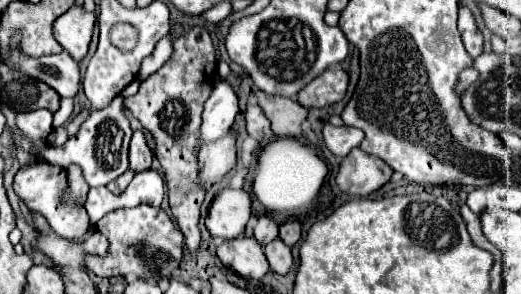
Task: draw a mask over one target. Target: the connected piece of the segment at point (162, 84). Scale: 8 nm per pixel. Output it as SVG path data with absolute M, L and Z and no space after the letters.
M192 28L190 32L174 38L174 52L170 60L148 76L134 96L124 98L126 108L140 120L140 124L156 140L156 158L164 168L164 180L168 186L168 198L172 216L176 218L186 246L196 250L200 244L200 204L204 200L204 188L198 176L198 136L200 116L204 102L212 92L212 78L216 70L216 52L210 34L204 28Z

